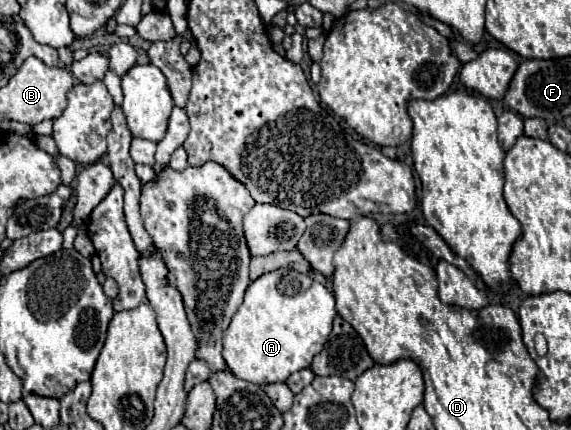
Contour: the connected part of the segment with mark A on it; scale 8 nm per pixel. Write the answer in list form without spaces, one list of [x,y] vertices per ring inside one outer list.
[[[278,268],[274,272],[266,272],[248,286],[242,306],[238,308],[236,316],[230,320],[230,326],[224,330],[226,366],[236,378],[254,382],[258,386],[286,382],[290,374],[308,368],[312,358],[324,348],[328,334],[332,332],[334,316],[336,316],[334,296],[320,282],[290,268]]]

